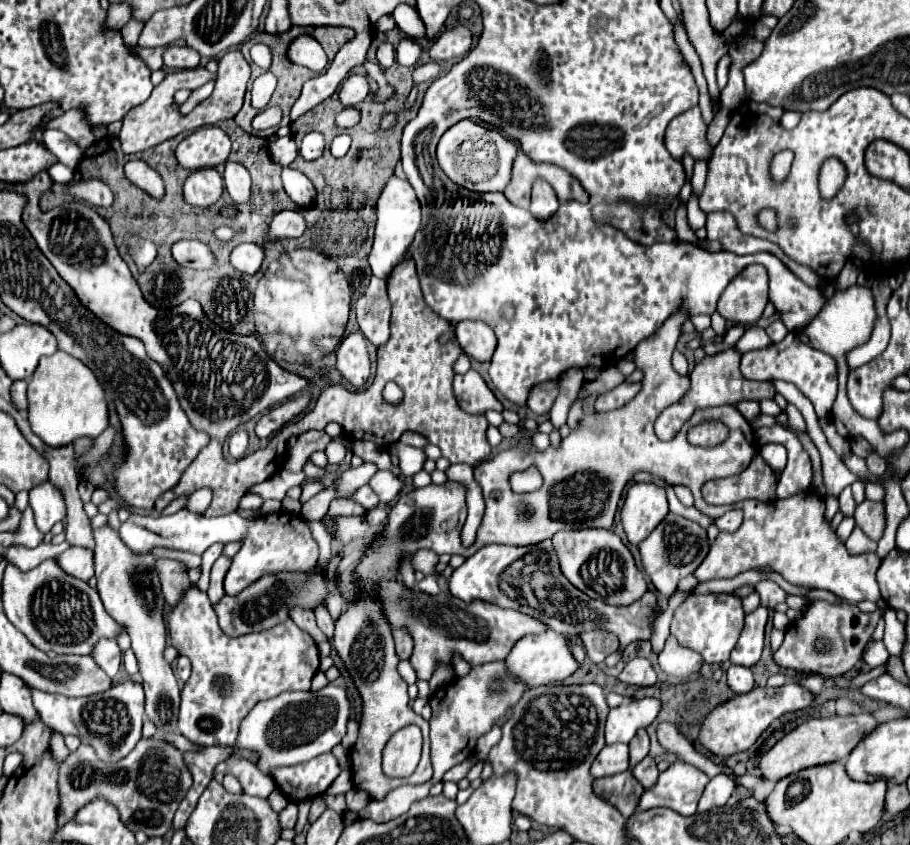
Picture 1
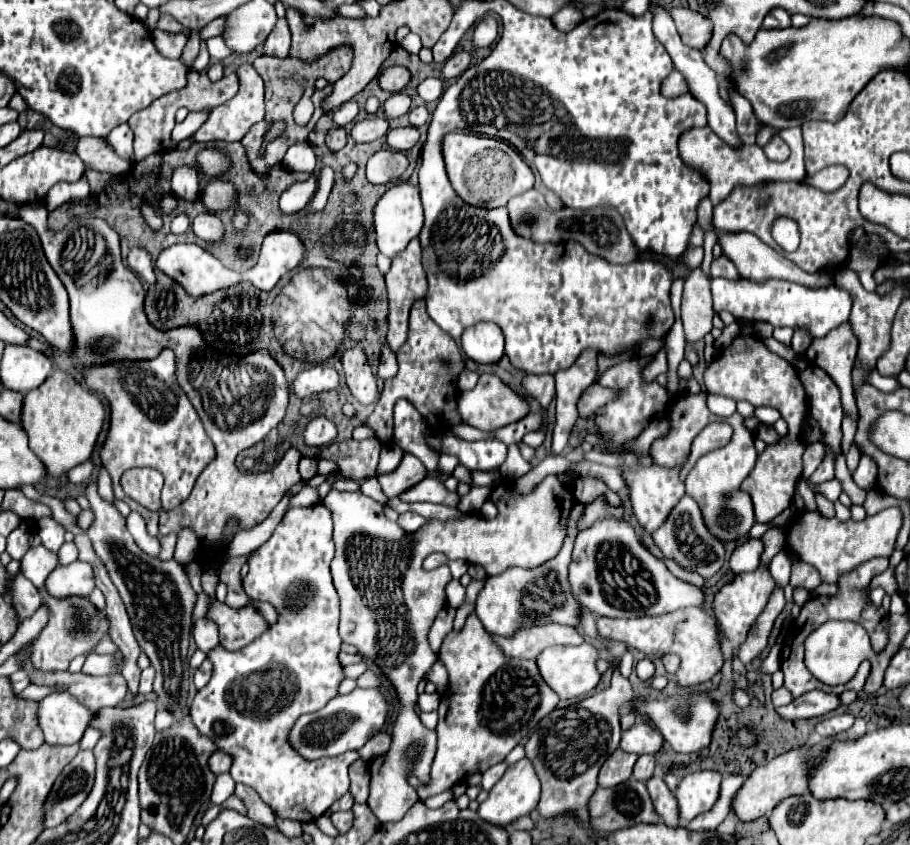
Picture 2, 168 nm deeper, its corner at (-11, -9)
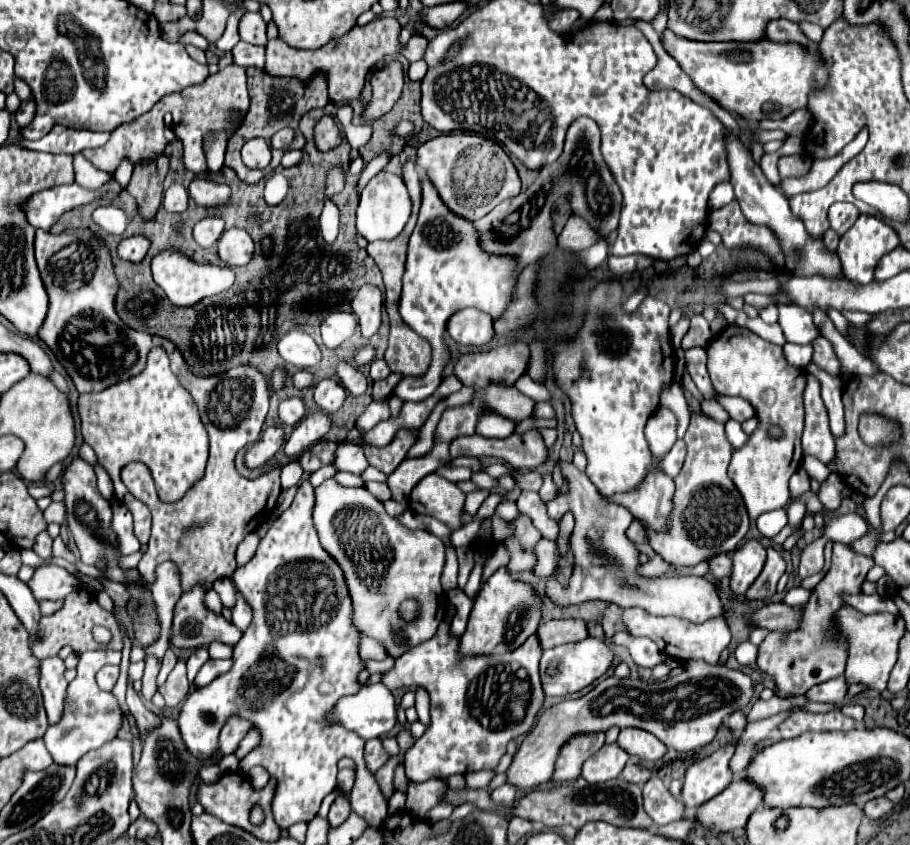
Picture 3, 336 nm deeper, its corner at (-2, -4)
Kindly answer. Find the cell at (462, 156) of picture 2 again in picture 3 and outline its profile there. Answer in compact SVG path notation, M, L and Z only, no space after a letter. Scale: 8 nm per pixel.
M460 132L430 138L418 148L416 164L428 174L446 206L470 220L486 216L496 204L520 192L520 176L510 156L496 140L488 140L478 134Z

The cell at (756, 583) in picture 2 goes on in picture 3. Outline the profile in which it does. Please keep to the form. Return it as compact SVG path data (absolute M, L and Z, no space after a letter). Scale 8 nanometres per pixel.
M750 540L742 548L738 548L732 556L732 576L730 576L730 590L734 596L744 596L750 584L758 578L764 568L766 550L760 542Z

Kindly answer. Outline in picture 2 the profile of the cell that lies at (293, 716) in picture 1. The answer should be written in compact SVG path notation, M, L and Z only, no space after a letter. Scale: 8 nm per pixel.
M355 689L349 695L337 695L323 709L299 717L291 729L291 745L305 759L335 757L345 751L361 749L367 739L377 735L389 719L389 701L379 689Z

